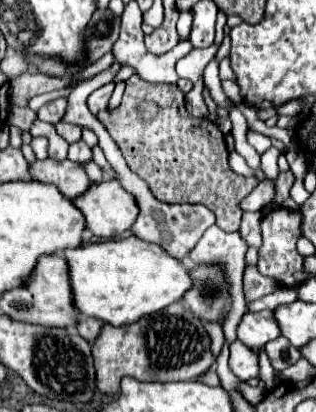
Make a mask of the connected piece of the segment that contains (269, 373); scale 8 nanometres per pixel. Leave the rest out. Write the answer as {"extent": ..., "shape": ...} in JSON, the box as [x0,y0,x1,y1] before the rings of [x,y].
{"extent":[259,351,275,391],"shape":[[[261,351],[261,357],[259,357],[259,369],[261,369],[261,381],[265,383],[265,391],[271,391],[275,387],[275,369],[271,367],[265,351]]]}

